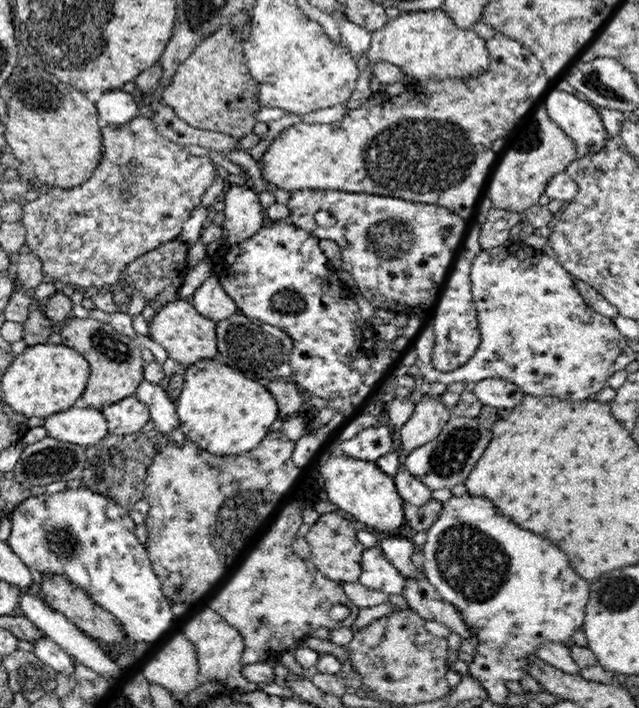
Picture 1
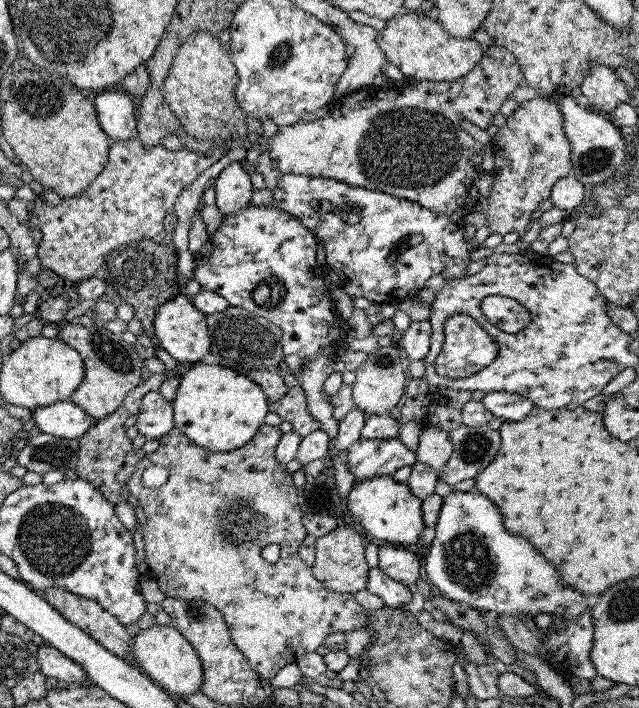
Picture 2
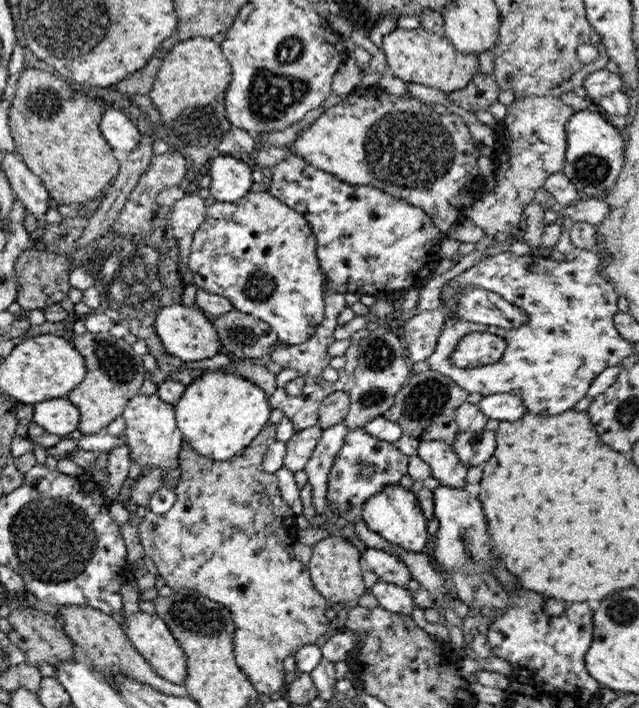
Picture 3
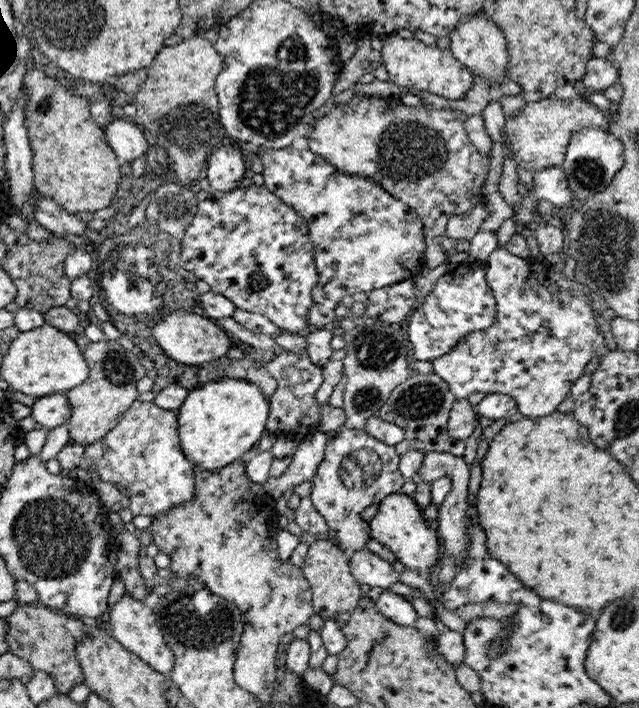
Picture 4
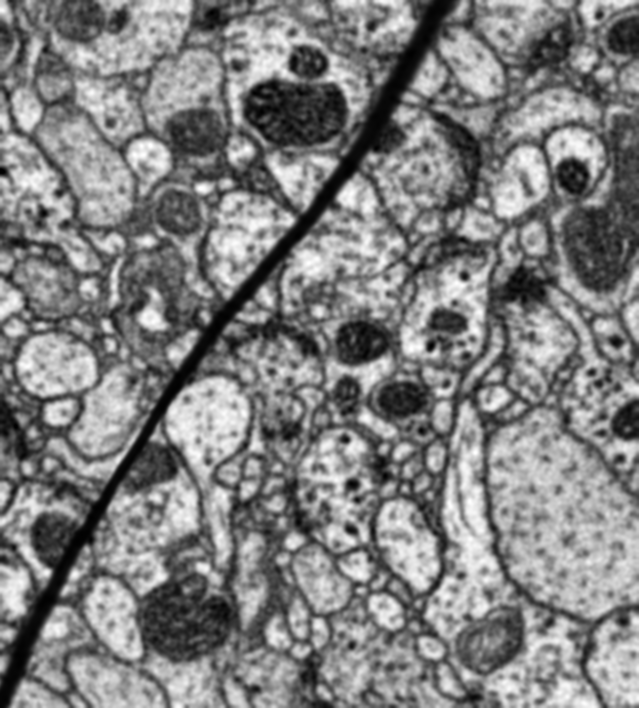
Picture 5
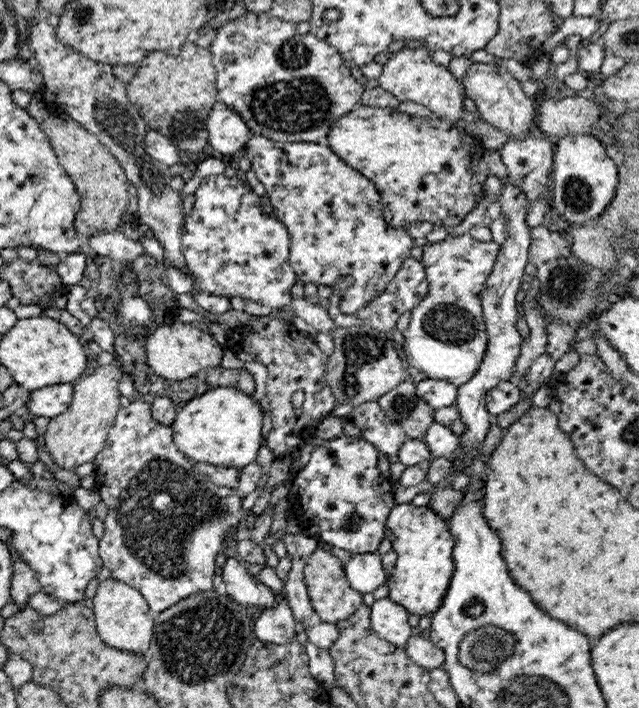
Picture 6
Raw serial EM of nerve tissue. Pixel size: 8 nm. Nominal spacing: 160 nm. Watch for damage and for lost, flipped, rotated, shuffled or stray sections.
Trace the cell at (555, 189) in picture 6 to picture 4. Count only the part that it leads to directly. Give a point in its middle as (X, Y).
(594, 156)

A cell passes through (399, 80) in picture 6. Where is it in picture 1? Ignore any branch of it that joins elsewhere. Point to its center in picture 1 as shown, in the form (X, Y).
(423, 46)

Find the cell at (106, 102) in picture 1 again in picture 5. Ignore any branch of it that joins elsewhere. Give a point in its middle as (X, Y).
(150, 160)

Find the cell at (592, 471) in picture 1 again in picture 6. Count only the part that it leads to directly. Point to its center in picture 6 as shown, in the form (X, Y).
(587, 558)

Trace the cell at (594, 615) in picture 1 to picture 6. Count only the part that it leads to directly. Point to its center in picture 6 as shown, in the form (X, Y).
(632, 676)

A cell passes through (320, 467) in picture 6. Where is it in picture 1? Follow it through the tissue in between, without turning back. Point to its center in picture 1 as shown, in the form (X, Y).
(369, 446)

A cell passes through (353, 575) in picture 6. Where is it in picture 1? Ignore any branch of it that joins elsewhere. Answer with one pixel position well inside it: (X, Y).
(398, 550)

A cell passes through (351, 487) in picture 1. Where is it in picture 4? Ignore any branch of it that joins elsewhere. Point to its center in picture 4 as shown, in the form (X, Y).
(398, 526)

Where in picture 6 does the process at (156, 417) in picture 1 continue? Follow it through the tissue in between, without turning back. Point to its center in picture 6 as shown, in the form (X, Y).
(165, 523)

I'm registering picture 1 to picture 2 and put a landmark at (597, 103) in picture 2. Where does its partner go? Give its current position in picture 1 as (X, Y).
(585, 94)

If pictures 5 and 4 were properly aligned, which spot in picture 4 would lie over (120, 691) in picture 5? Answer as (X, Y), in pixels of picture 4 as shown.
(134, 700)

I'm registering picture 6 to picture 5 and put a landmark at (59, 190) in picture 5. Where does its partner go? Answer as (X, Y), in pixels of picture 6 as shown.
(48, 183)

